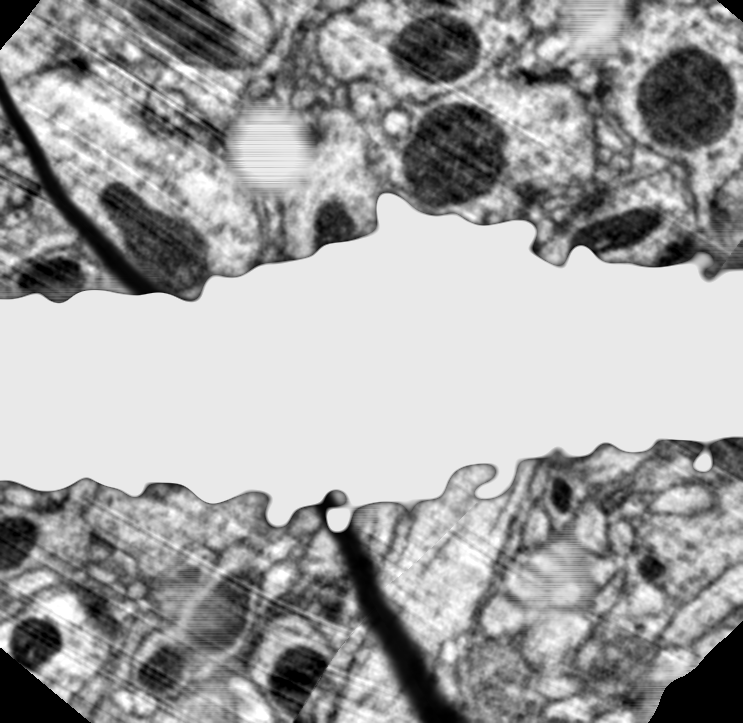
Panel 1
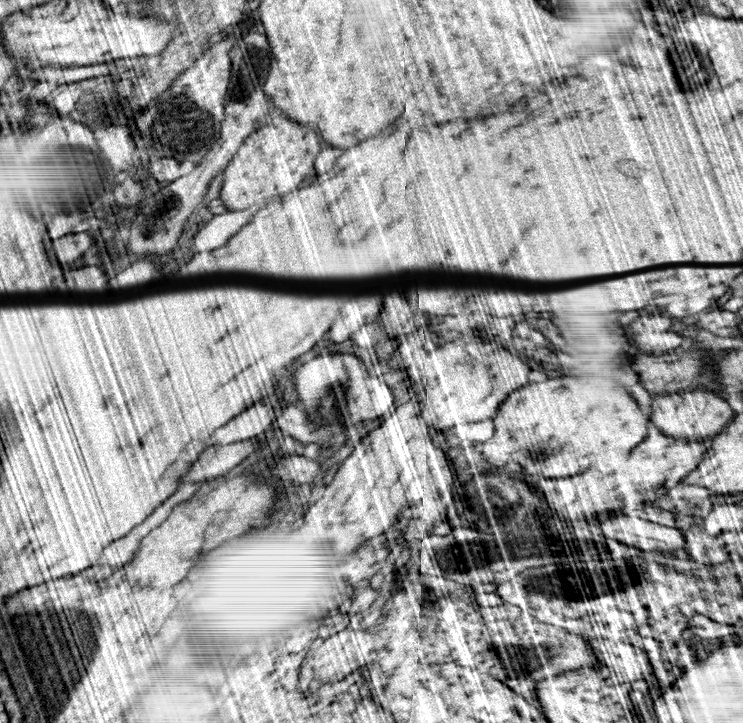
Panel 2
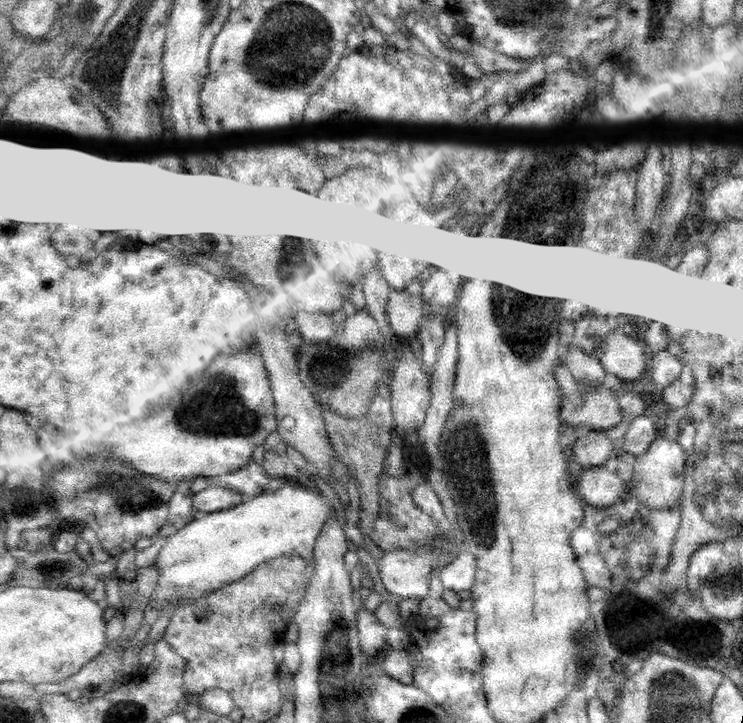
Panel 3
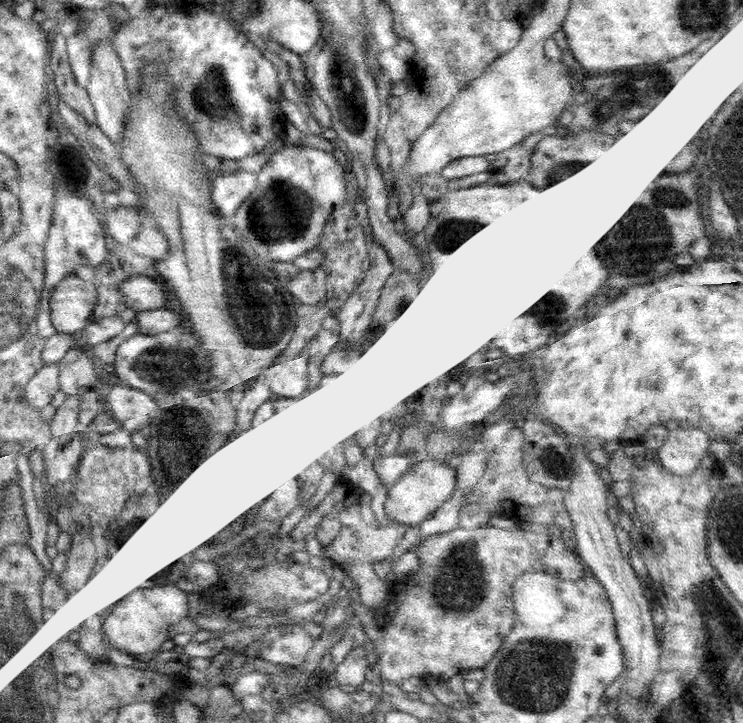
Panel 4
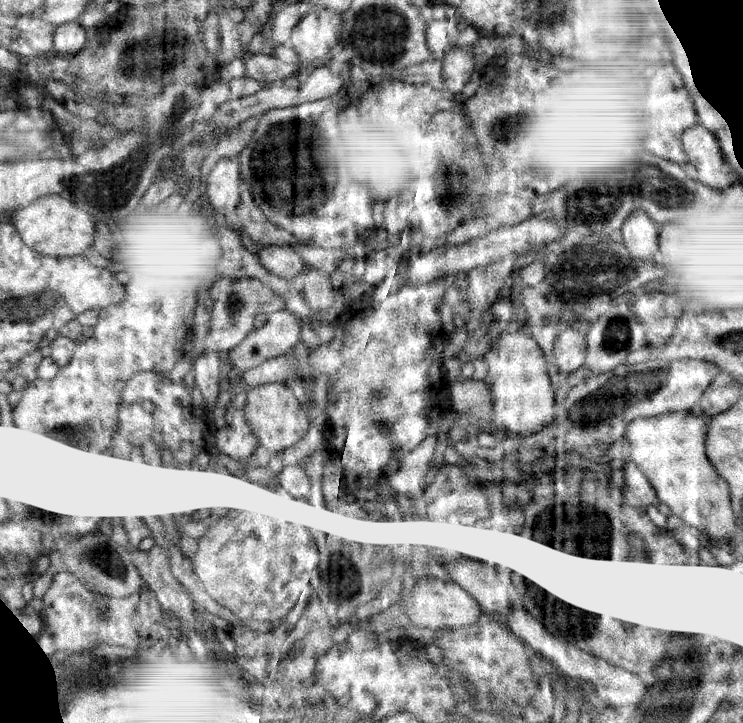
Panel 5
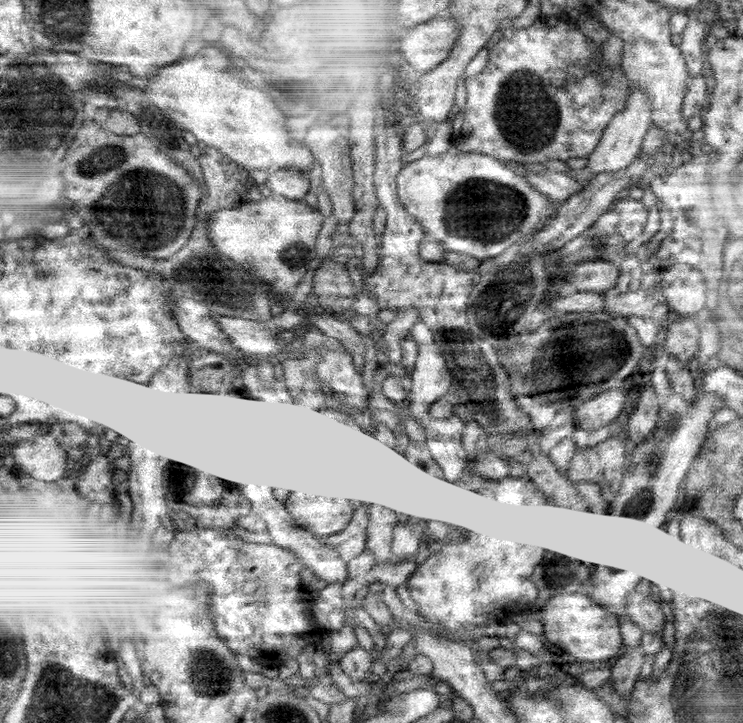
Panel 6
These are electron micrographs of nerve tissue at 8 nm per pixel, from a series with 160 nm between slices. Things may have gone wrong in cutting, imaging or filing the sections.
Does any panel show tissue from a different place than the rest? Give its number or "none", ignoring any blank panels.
2

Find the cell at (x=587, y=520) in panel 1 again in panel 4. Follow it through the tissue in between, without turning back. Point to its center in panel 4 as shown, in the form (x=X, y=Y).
(x=129, y=404)

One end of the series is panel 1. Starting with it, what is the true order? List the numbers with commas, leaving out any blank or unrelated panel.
1, 3, 4, 6, 5

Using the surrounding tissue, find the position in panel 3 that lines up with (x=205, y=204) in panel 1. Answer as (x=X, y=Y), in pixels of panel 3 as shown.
(x=163, y=295)

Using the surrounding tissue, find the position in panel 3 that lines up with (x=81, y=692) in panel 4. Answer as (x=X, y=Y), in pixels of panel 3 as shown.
(x=697, y=101)

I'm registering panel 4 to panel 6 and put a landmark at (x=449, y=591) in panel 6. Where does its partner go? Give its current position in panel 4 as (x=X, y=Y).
(x=283, y=589)

